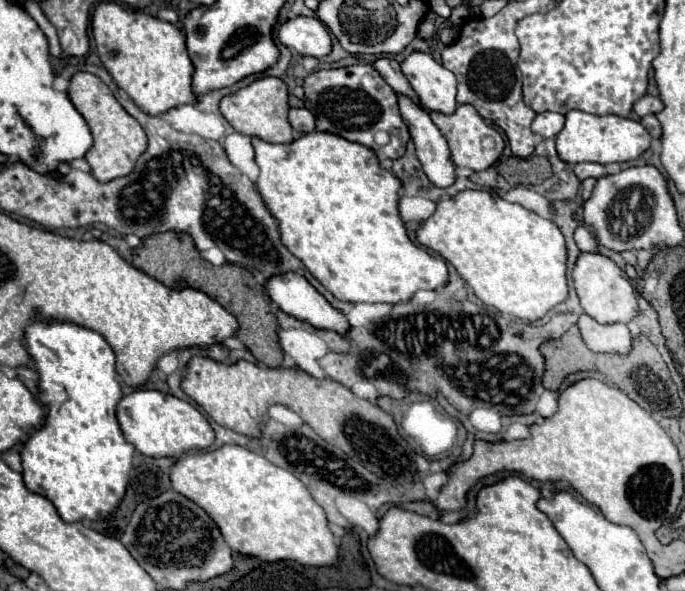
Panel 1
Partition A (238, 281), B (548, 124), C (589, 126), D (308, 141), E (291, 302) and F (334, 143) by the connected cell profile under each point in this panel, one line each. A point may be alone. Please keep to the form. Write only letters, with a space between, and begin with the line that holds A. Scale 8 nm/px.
A
B
C
D F
E

